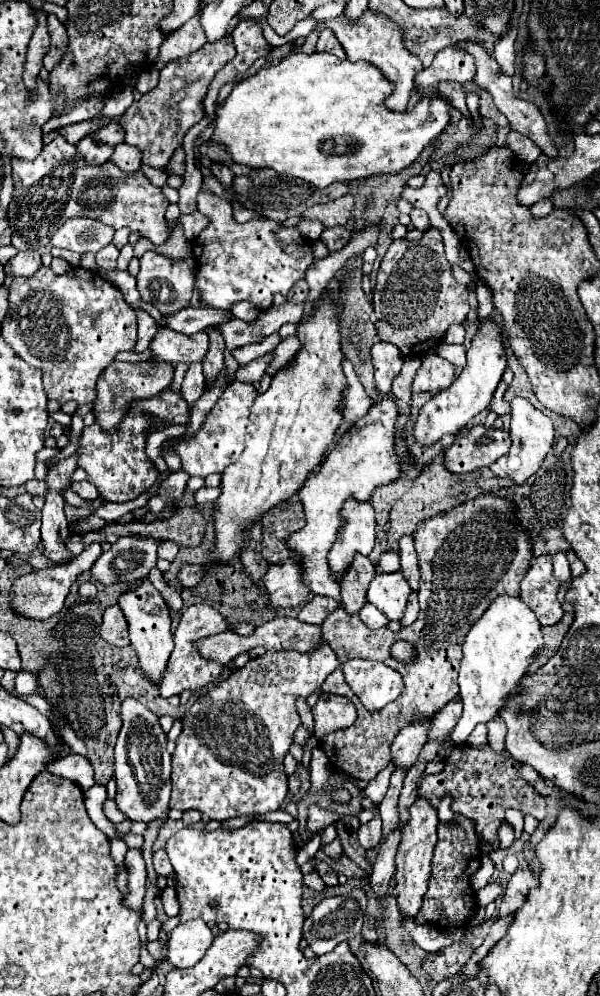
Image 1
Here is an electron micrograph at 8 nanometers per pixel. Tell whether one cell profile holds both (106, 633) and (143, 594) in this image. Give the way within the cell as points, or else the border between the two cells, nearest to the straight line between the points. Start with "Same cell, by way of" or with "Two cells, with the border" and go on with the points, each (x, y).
Two cells, with the border (118, 603), (119, 608), (121, 608), (123, 614), (125, 615), (125, 618), (127, 619), (130, 643)

